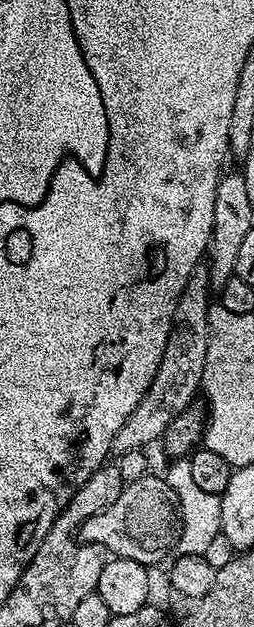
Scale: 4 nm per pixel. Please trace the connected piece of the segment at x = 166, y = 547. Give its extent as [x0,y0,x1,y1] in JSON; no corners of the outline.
[85,474,181,566]

